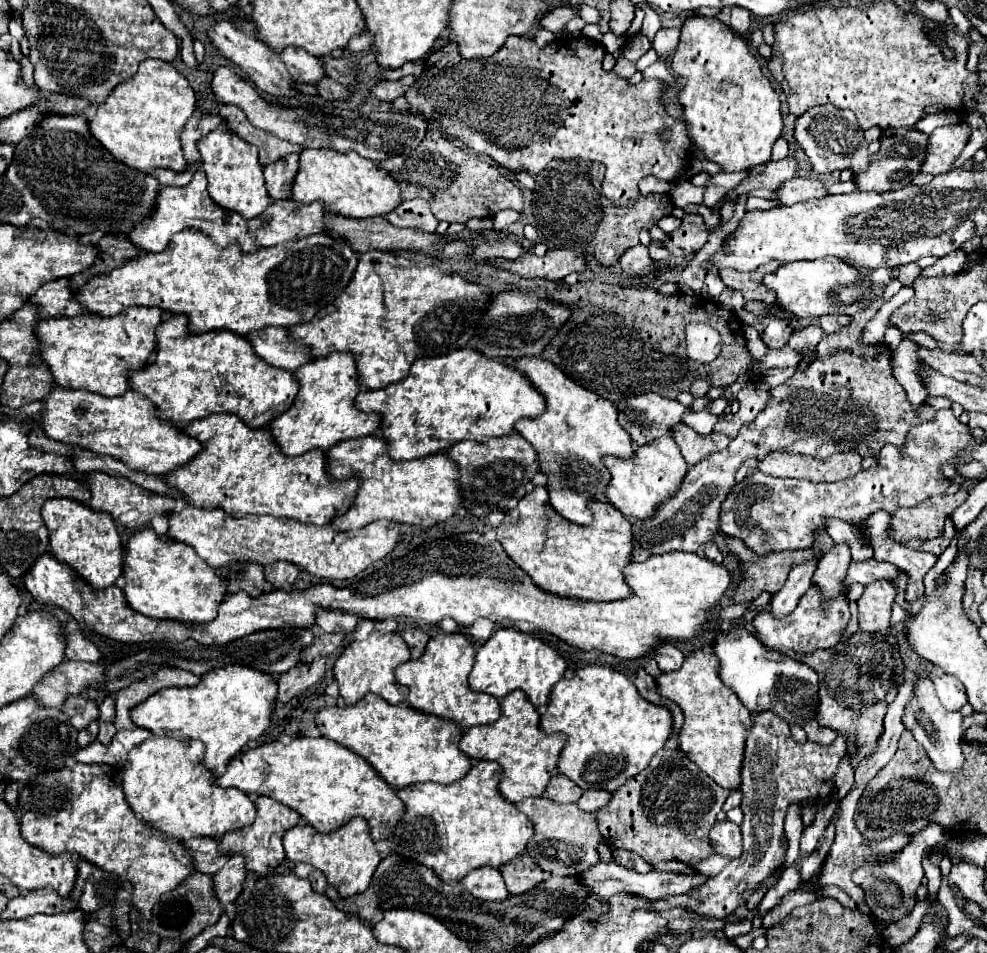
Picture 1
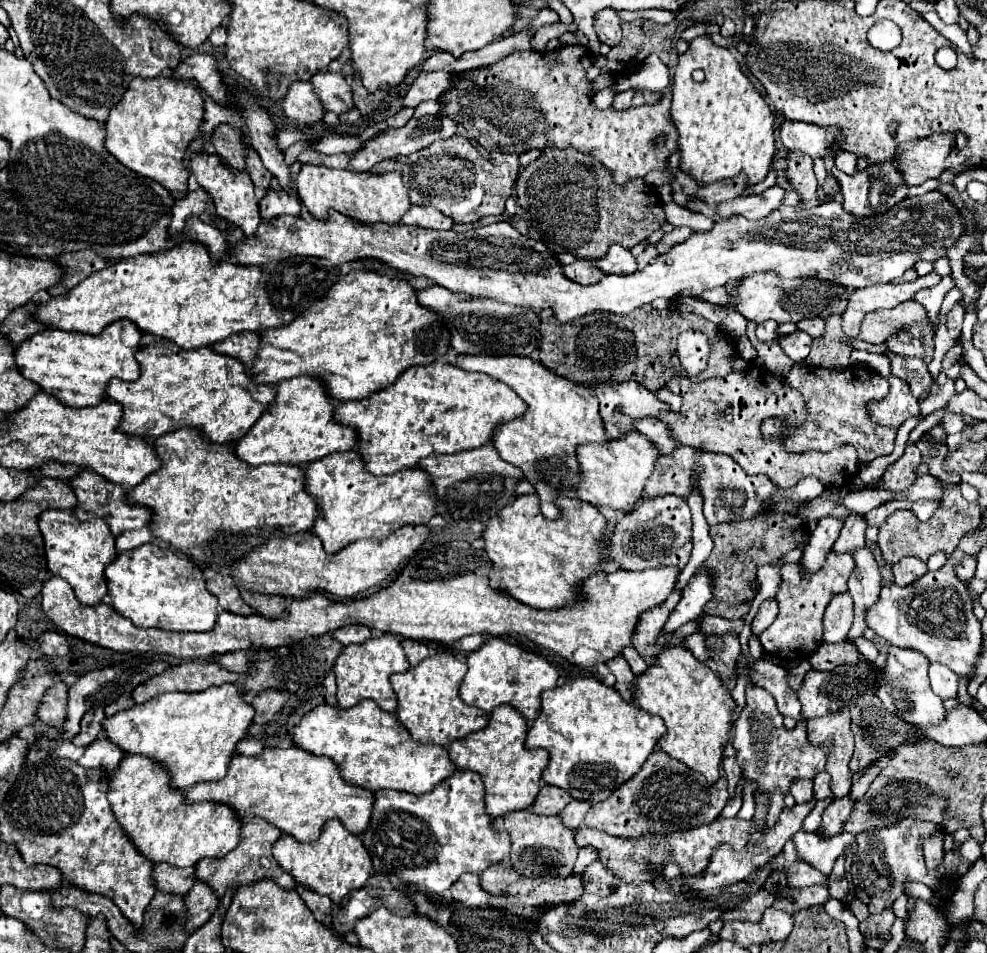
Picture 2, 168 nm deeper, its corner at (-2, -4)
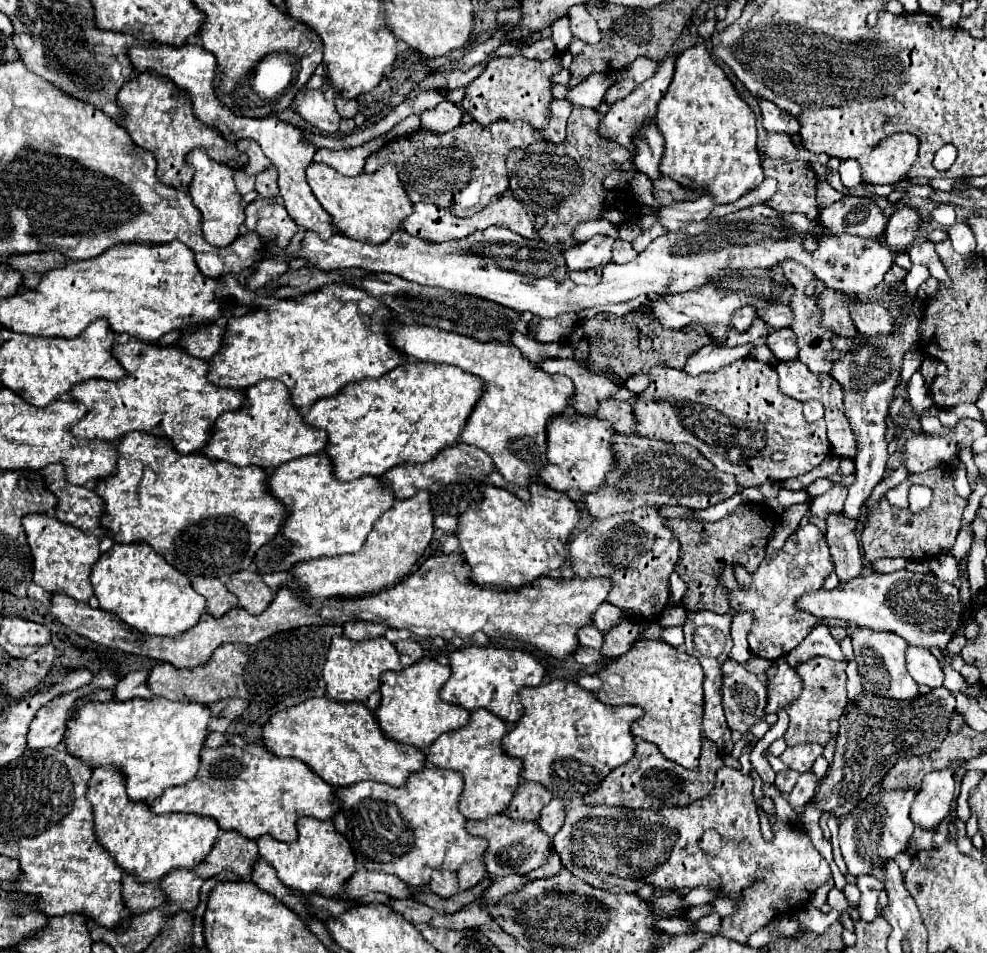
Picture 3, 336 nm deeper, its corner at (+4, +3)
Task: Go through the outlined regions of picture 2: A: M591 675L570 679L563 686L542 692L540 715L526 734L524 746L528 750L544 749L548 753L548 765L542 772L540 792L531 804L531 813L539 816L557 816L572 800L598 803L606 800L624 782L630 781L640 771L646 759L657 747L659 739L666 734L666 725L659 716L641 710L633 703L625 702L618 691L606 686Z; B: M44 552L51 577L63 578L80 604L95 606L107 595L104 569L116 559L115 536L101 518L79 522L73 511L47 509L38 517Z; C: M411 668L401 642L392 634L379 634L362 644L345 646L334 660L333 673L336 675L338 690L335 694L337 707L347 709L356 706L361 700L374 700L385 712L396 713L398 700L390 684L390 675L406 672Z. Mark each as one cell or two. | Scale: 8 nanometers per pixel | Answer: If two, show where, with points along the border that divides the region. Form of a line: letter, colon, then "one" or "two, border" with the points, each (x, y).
A: two, border (542, 783), (545, 782), (561, 787), (572, 798)
B: one
C: one

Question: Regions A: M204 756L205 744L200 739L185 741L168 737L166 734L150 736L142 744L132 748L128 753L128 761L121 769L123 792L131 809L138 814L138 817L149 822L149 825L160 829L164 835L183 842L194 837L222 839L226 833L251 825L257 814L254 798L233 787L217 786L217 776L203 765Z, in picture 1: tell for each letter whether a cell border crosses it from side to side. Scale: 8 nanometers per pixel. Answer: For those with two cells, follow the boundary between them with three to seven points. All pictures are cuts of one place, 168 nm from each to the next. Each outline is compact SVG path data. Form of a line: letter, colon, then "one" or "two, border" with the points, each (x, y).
A: one

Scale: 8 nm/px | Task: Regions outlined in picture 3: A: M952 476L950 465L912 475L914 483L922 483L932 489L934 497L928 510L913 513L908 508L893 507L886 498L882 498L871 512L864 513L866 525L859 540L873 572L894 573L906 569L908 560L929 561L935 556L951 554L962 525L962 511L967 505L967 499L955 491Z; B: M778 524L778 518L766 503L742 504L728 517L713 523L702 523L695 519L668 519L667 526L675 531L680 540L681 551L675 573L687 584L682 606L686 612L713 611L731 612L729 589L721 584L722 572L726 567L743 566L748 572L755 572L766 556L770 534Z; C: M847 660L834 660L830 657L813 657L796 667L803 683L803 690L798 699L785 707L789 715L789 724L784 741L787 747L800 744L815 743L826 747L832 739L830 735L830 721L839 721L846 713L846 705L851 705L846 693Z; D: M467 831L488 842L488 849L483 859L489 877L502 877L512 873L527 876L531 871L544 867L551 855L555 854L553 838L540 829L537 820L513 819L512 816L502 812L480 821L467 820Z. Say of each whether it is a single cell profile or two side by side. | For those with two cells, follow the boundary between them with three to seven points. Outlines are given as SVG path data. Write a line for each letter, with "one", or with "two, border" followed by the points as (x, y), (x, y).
A: two, border (907, 560), (903, 557), (888, 557), (879, 558), (871, 563)
B: one
C: one
D: one

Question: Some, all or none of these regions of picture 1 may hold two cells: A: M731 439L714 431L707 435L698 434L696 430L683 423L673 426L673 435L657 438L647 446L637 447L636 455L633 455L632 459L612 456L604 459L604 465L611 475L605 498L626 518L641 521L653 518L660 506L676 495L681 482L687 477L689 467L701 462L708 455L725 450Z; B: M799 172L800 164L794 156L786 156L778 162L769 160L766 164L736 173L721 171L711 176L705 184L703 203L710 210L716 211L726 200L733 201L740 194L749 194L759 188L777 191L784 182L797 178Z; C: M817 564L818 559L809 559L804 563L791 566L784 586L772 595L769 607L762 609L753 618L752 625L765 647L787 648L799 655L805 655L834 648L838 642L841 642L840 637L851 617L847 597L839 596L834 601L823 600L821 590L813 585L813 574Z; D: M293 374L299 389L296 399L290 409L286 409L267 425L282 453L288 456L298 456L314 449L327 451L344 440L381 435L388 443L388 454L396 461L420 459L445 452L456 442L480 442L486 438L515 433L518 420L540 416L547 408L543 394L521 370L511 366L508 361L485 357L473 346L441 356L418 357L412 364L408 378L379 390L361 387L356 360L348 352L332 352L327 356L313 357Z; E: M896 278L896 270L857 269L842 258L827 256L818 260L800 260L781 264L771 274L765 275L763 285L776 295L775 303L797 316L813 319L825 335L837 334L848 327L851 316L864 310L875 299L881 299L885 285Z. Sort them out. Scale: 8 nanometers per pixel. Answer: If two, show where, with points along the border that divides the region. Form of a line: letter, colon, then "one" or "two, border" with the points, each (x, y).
A: two, border (673, 435), (681, 455), (689, 466)
B: two, border (749, 170), (742, 181), (725, 196), (726, 199)
C: two, border (813, 585), (801, 596), (791, 612), (784, 617), (776, 618), (768, 608)
D: two, border (362, 388), (355, 398), (355, 404), (360, 409), (376, 412), (381, 417), (379, 434)
E: two, border (850, 317), (847, 314), (827, 314), (813, 319)

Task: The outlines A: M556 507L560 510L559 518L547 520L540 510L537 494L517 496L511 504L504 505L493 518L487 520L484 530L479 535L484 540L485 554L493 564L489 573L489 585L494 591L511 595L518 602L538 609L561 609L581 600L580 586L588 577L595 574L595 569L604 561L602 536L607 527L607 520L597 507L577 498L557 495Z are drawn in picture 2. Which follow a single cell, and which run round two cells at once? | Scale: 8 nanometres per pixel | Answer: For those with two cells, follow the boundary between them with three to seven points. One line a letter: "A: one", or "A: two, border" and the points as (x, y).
A: one

